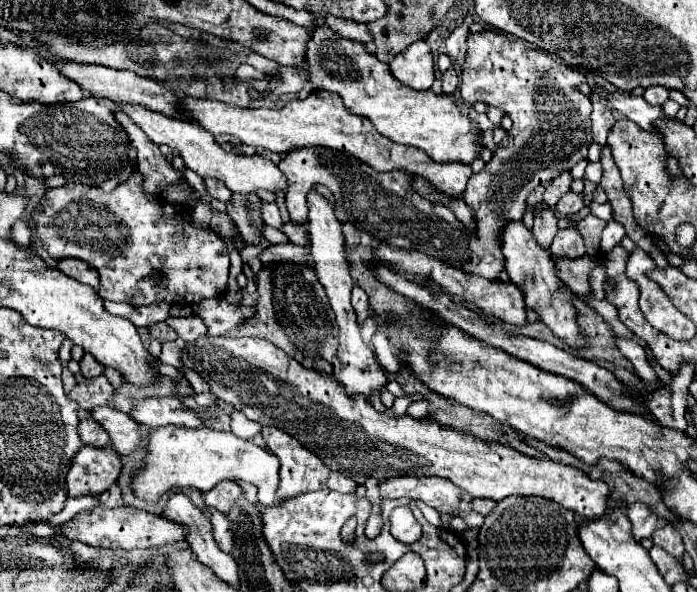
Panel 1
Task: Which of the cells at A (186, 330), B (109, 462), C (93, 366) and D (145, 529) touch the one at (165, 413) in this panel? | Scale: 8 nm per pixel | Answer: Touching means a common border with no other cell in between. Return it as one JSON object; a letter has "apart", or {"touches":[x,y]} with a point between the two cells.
{"A":"apart","B":"apart","C":"apart","D":"apart"}

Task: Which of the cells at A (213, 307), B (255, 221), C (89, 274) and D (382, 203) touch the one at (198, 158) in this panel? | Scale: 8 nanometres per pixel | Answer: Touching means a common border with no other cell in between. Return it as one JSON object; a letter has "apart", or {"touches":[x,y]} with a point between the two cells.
{"A":"apart","B":{"touches":[243,192]},"C":"apart","D":{"touches":[284,177]}}

